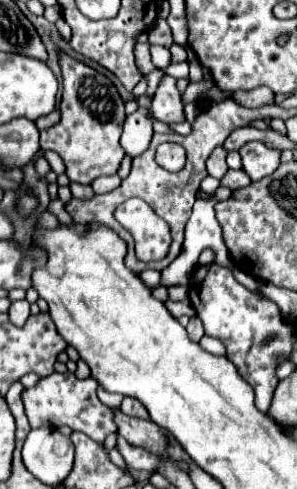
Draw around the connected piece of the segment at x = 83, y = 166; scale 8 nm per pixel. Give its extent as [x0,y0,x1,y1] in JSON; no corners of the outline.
[41,51,125,183]

